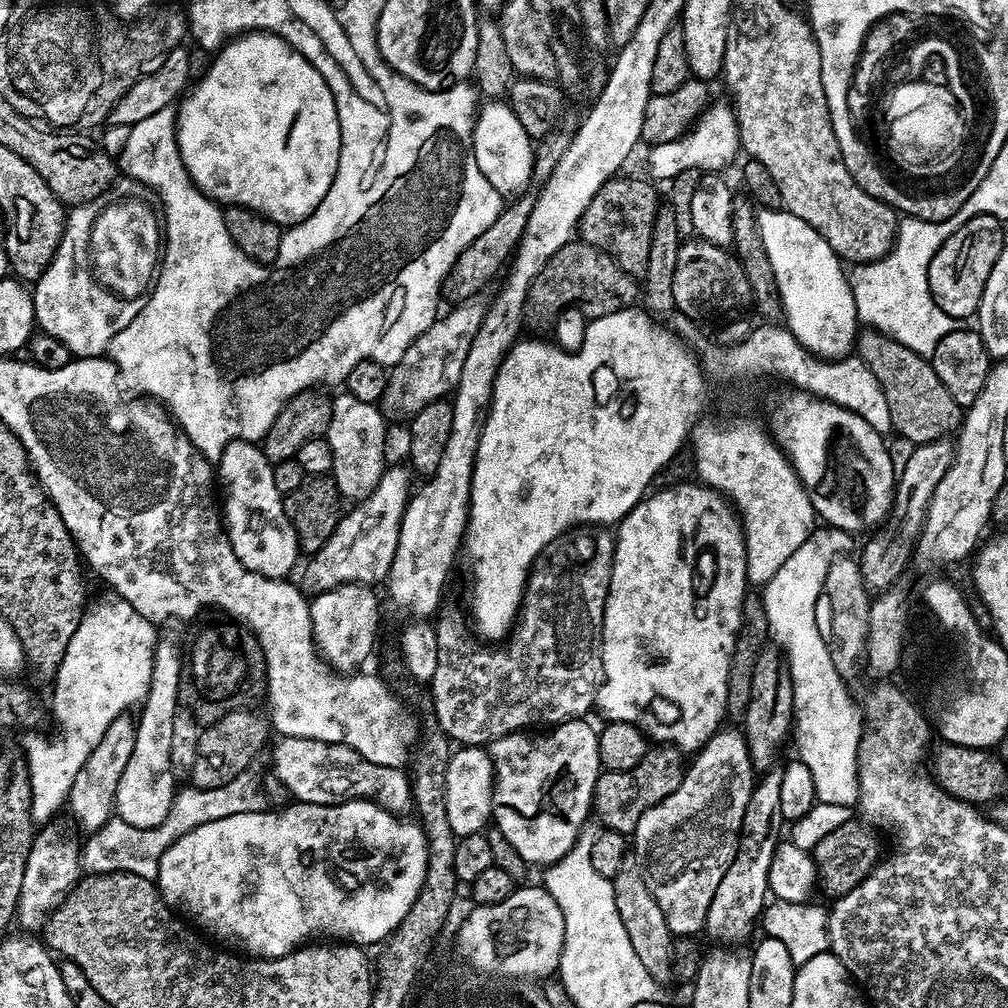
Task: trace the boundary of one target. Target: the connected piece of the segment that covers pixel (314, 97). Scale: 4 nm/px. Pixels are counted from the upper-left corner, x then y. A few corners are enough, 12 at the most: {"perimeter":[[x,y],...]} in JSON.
{"perimeter":[[273,32],[178,104],[190,178],[281,226],[326,198],[340,118]]}

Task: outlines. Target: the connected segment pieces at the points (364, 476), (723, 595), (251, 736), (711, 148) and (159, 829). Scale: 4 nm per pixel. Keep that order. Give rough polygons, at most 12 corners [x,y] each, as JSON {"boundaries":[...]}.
{"boundaries":[[[347,390],[332,400],[330,475],[365,500],[386,467],[385,413]],[[661,487],[614,528],[594,708],[695,754],[725,723],[739,512]],[[263,711],[224,712],[205,727],[190,773],[223,786],[253,767],[270,733]],[[713,103],[679,140],[655,144],[657,181],[725,171],[741,151],[735,111]],[[107,820],[83,841],[85,873],[155,881],[174,820]]]}

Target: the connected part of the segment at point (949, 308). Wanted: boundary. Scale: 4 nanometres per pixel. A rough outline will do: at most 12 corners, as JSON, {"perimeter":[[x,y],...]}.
{"perimeter":[[974,217],[934,254],[928,285],[957,322],[980,310],[1005,225]]}

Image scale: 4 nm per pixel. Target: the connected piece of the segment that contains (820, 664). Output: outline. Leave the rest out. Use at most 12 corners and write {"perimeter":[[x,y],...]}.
{"perimeter":[[817,526],[763,585],[794,744],[821,804],[852,806],[865,721],[816,621],[853,533]]}

